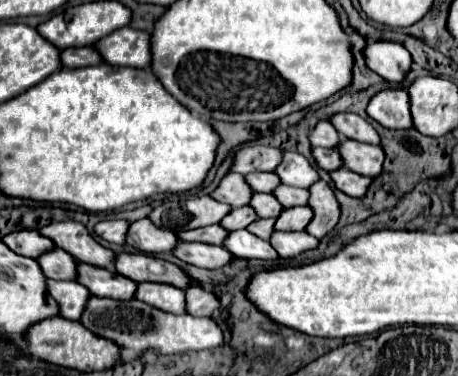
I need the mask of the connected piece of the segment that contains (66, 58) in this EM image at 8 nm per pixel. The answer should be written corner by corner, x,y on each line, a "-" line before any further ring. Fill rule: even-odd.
79,47
79,49
63,49
61,51
61,63
63,67
89,67
89,65
97,65
101,63
99,53
93,47

